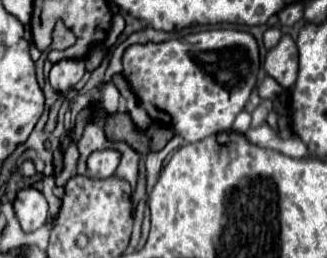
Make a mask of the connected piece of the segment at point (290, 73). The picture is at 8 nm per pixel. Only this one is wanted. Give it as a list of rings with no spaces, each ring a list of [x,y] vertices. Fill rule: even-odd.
[[[283,35],[281,41],[265,55],[265,73],[273,77],[283,89],[293,87],[297,79],[297,47],[289,35]]]

